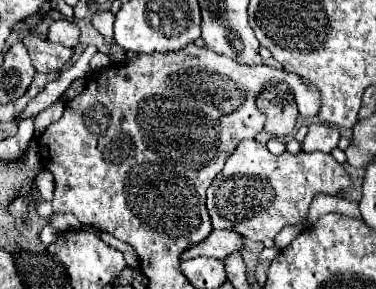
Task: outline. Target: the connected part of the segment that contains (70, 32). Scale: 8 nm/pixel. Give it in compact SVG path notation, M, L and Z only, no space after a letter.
M60 18L60 20L52 22L52 26L48 30L48 40L74 48L74 46L78 46L78 40L80 40L80 28L74 22Z

